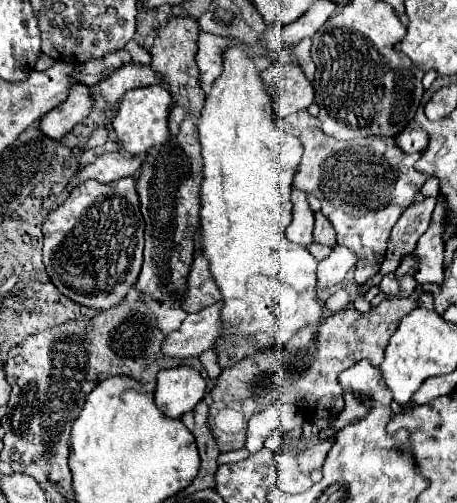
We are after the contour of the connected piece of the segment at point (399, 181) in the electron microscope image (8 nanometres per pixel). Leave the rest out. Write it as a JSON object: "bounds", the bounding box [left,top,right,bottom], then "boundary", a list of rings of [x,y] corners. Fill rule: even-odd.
{"bounds":[279,111,427,285],"boundary":[[[307,111],[279,119],[279,123],[287,133],[297,135],[305,147],[299,171],[293,179],[293,189],[311,193],[321,201],[323,215],[337,231],[337,245],[343,245],[359,255],[355,281],[359,285],[365,283],[371,275],[379,273],[393,225],[401,217],[403,209],[415,201],[415,195],[427,181],[425,175],[413,169],[421,155],[403,155],[401,149],[397,149],[395,139],[383,137],[337,141],[325,135],[319,119],[311,117]]]}

